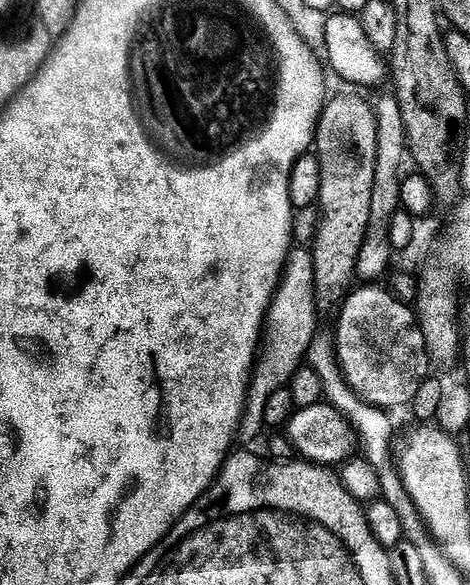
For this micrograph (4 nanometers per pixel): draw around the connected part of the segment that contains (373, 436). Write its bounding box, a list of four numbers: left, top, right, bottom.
[307,328,405,507]

